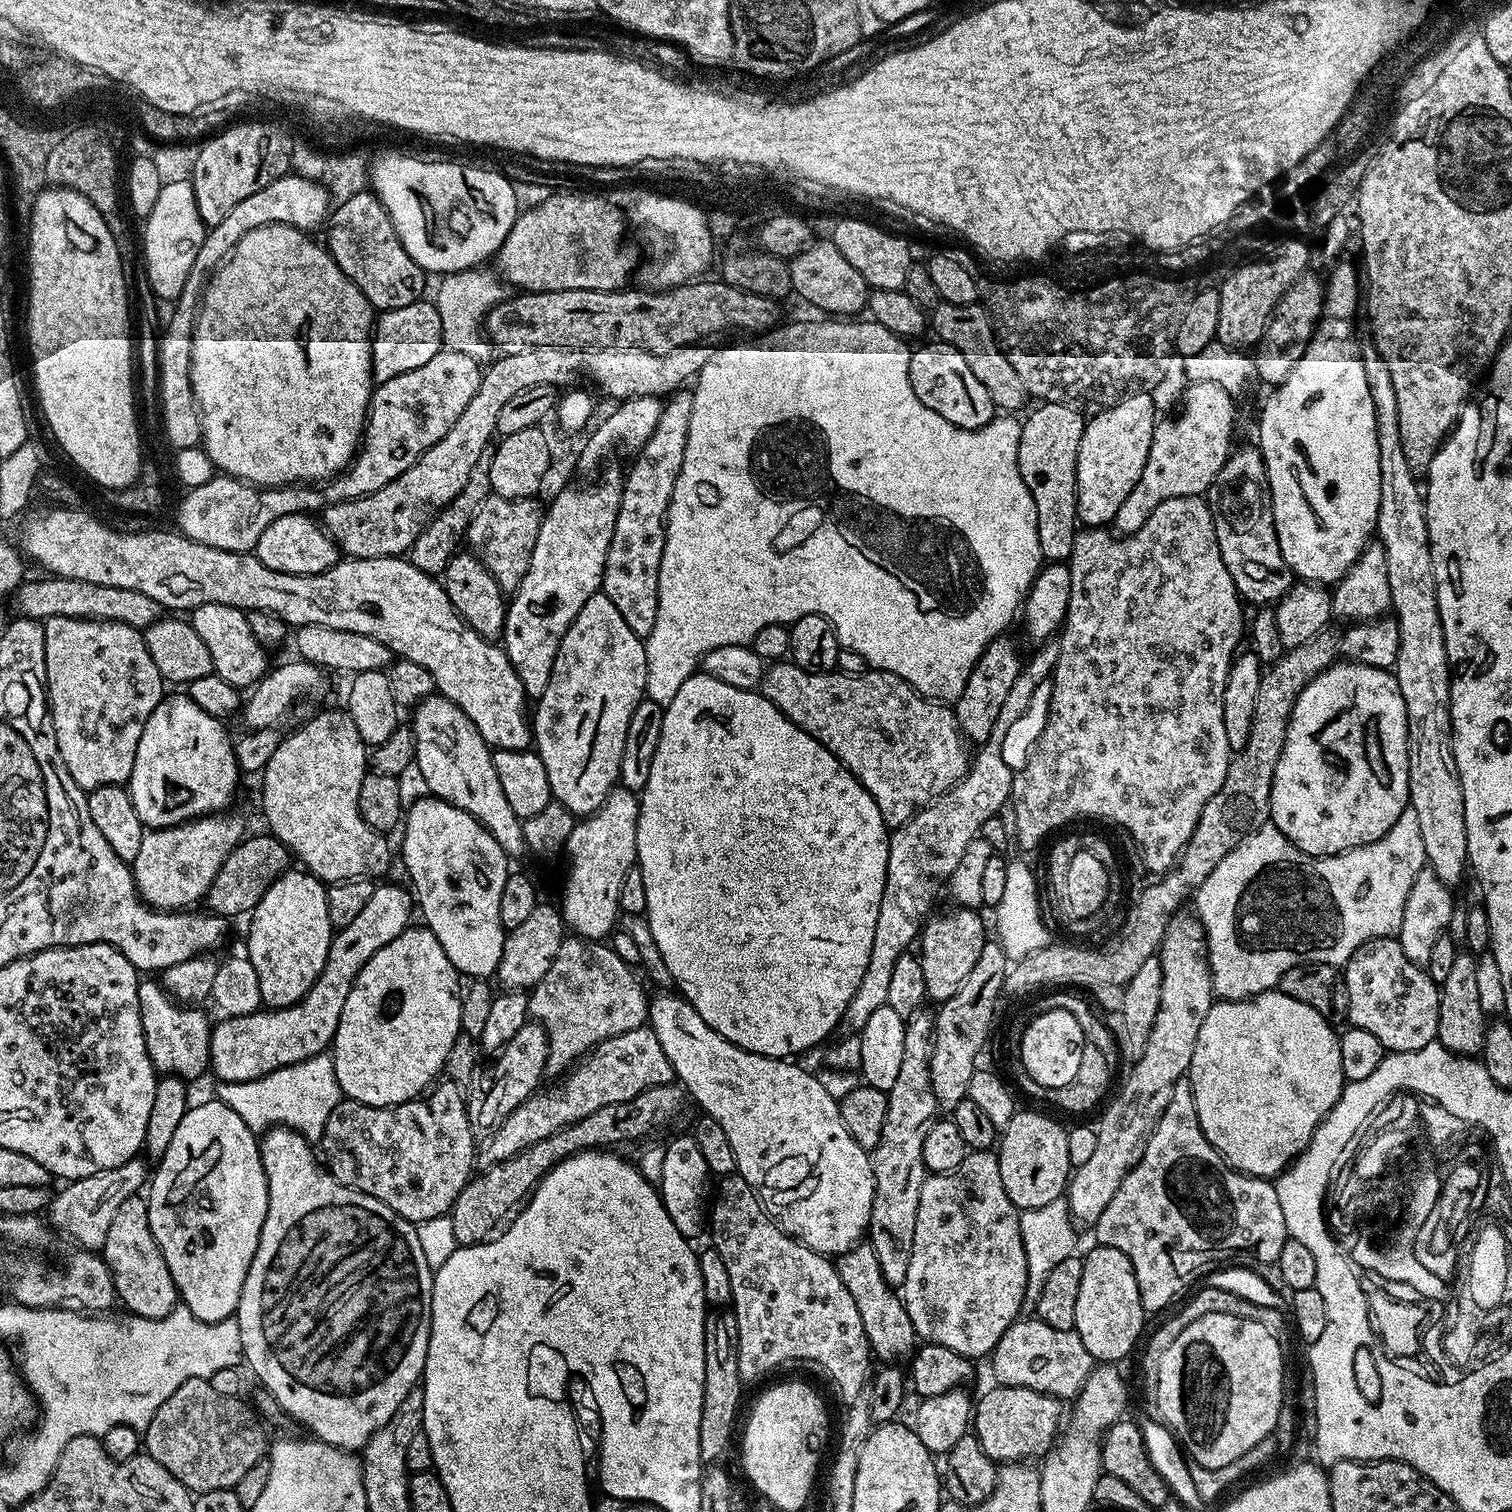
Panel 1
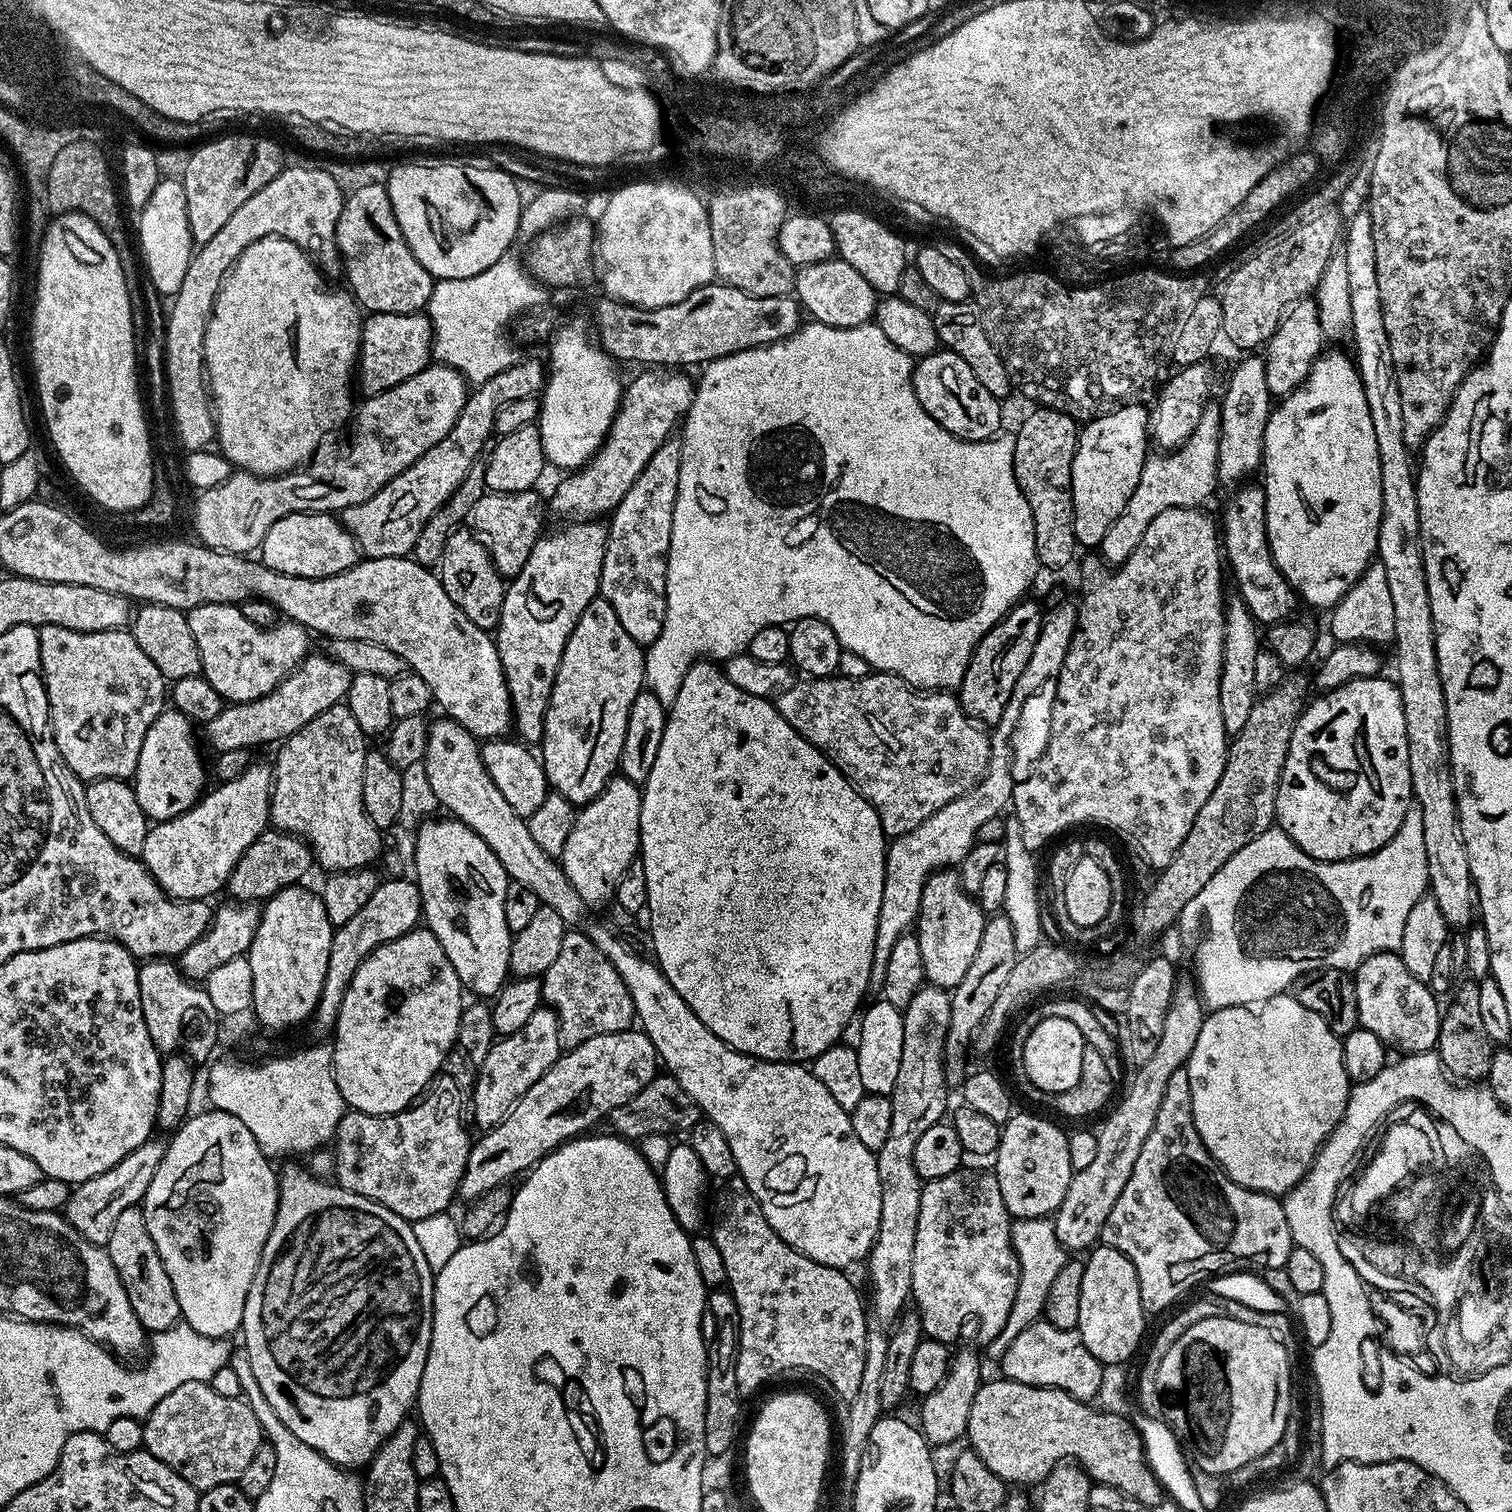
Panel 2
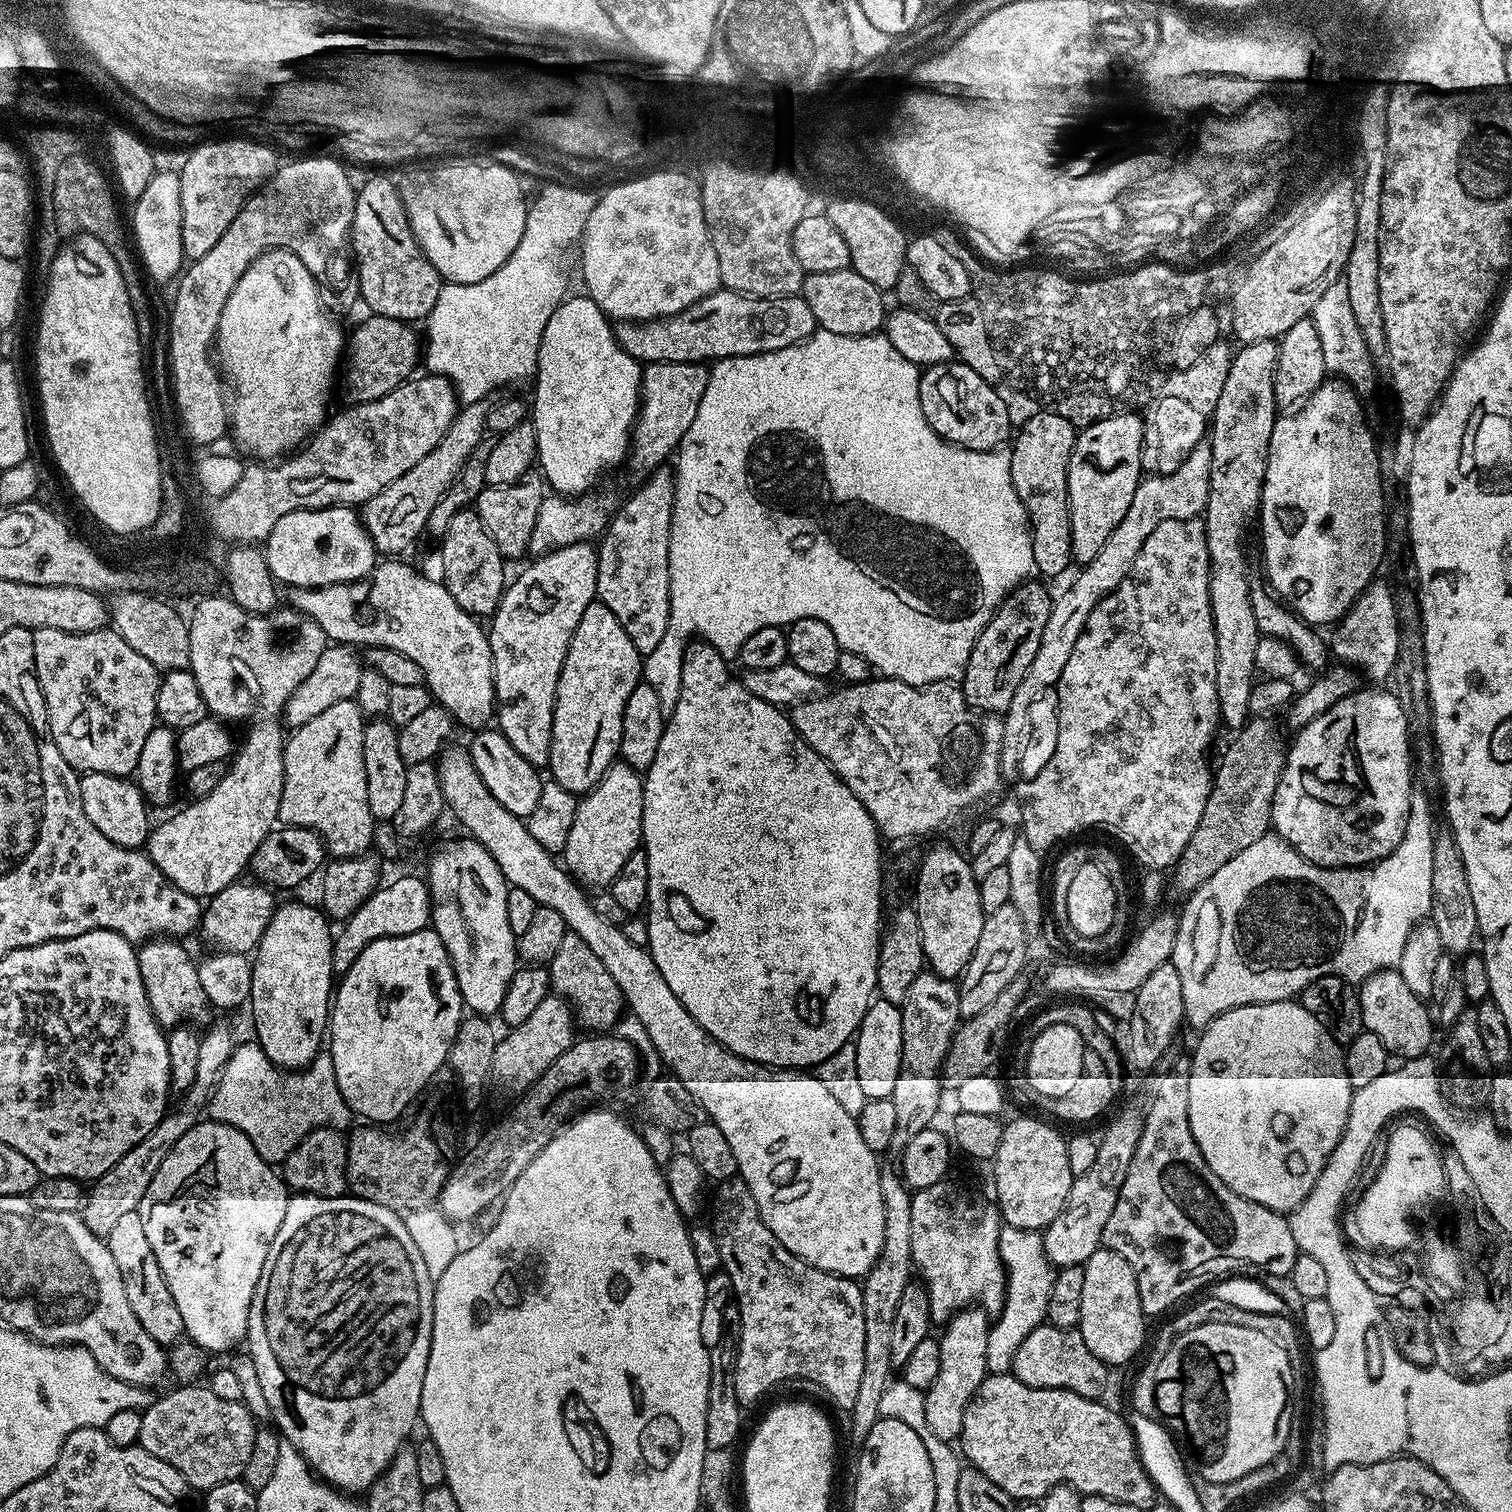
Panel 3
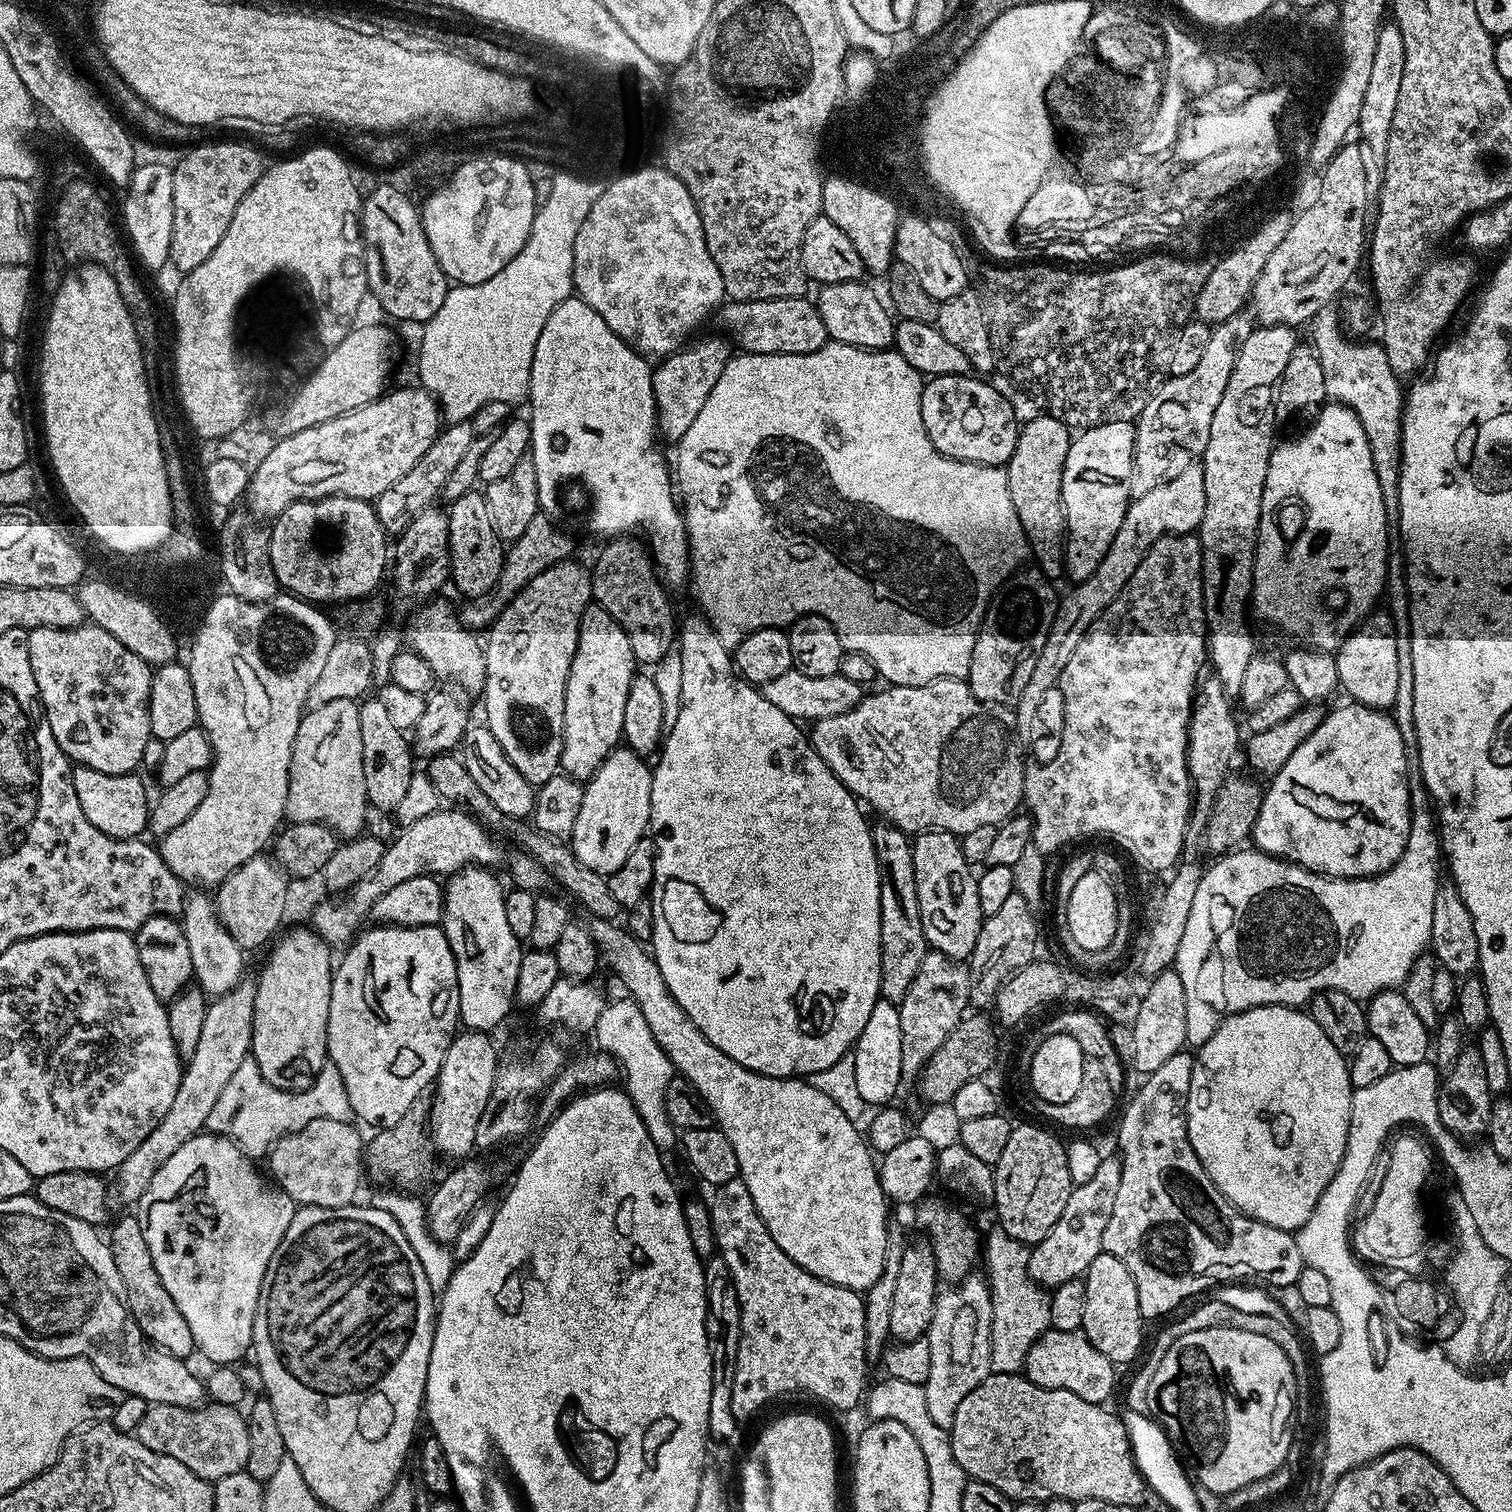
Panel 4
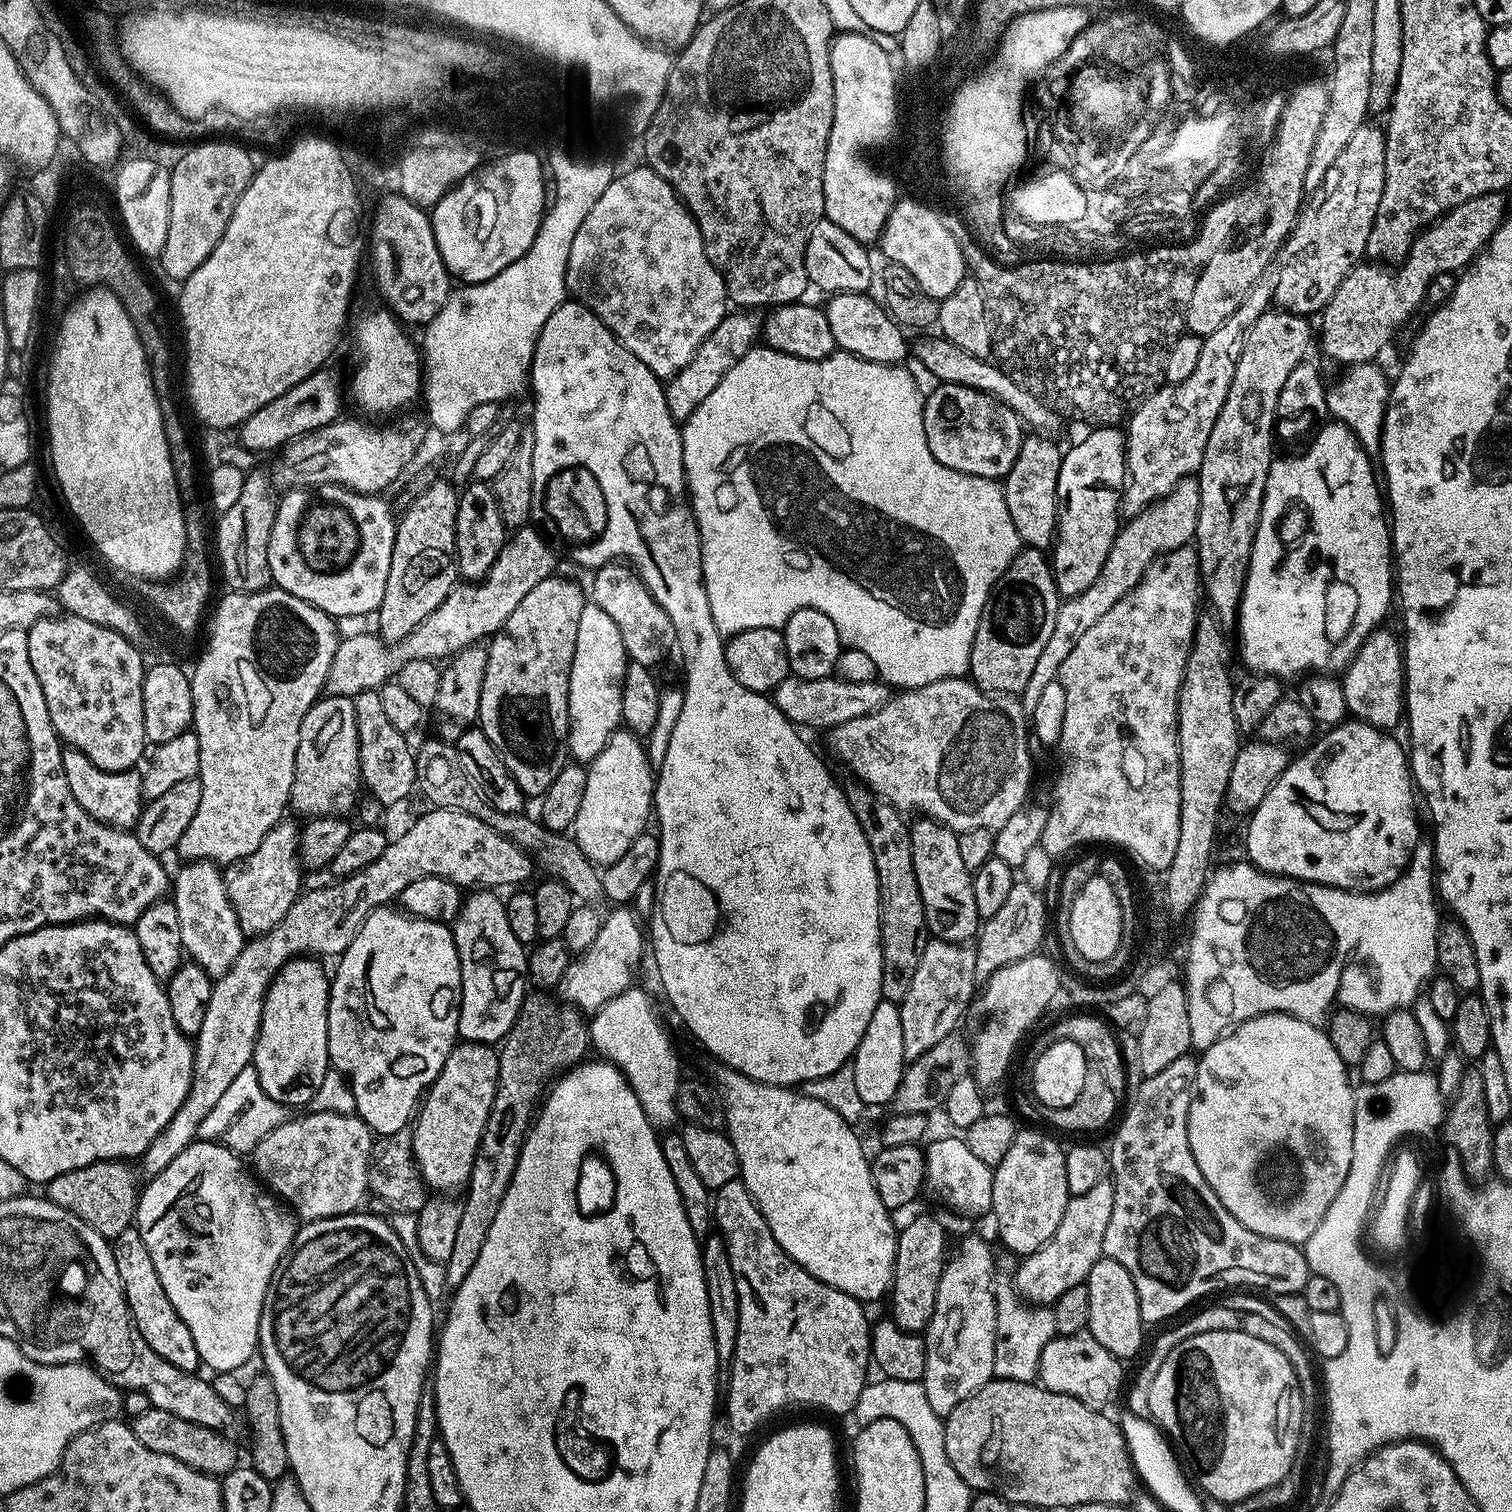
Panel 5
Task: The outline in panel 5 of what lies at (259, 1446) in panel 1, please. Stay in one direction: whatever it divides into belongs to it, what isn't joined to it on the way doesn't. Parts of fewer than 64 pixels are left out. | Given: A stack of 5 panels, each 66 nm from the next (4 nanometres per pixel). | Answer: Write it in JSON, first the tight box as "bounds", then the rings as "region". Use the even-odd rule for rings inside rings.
{"bounds":[130,1407,240,1478],"region":[[[154,1407],[146,1410],[146,1414],[135,1416],[130,1427],[142,1446],[150,1446],[150,1450],[158,1450],[158,1454],[170,1454],[170,1458],[178,1458],[178,1462],[186,1462],[186,1466],[208,1476],[223,1478],[231,1468],[237,1467],[240,1452],[221,1429],[198,1426],[198,1422],[186,1422],[186,1418],[178,1418],[178,1414]]]}

